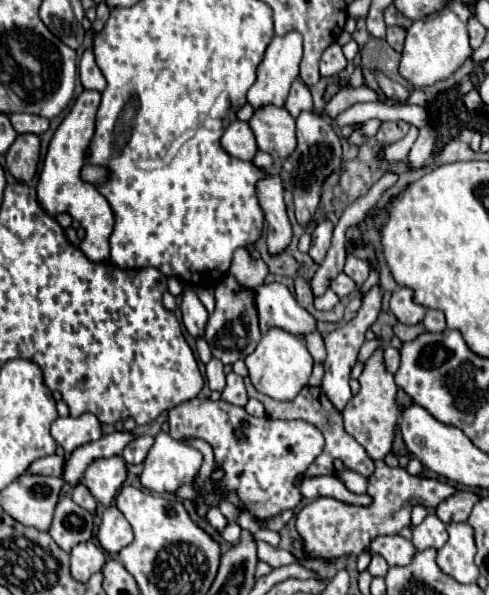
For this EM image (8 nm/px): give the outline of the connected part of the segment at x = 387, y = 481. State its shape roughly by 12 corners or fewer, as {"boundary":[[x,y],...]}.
{"boundary":[[376,460],[370,506],[316,498],[296,514],[304,558],[360,554],[456,490]]}

